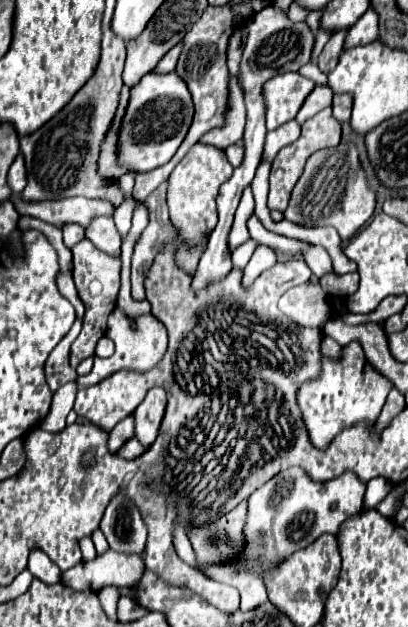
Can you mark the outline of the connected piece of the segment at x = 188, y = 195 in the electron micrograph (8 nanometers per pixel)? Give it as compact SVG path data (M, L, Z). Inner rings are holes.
M196 143L186 157L174 167L174 171L168 177L168 207L174 225L180 231L180 237L188 243L194 243L208 235L218 221L218 207L216 207L216 197L218 189L224 181L230 179L234 168L230 165L224 149L206 145L206 143Z

